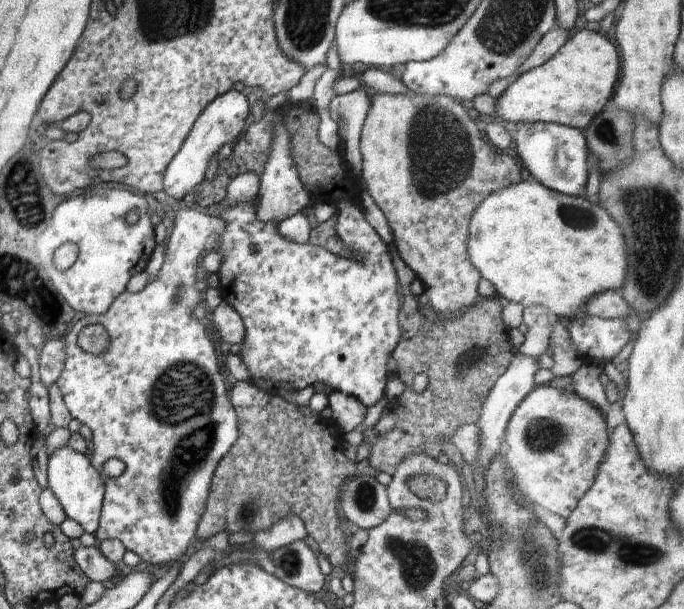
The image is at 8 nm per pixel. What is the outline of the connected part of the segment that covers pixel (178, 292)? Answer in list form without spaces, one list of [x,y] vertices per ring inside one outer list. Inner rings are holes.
[[[190,205],[184,210],[177,212],[177,215],[173,217],[174,228],[170,236],[168,236],[168,245],[165,246],[164,262],[160,268],[158,274],[155,276],[152,282],[148,283],[143,290],[138,293],[130,293],[128,291],[122,292],[114,302],[110,305],[107,312],[100,315],[84,314],[84,318],[80,318],[80,322],[74,324],[74,328],[69,330],[64,337],[64,344],[66,348],[66,362],[64,368],[61,370],[58,380],[55,382],[60,388],[60,392],[63,396],[64,404],[70,411],[71,417],[77,420],[80,424],[86,424],[92,430],[91,448],[93,448],[92,466],[96,467],[96,470],[100,472],[102,466],[110,460],[110,458],[117,458],[120,462],[124,462],[124,472],[116,478],[106,478],[104,480],[104,500],[101,510],[101,517],[99,520],[99,528],[95,532],[97,542],[116,539],[120,540],[126,547],[126,550],[131,554],[134,554],[137,558],[140,558],[144,562],[150,562],[157,565],[162,563],[177,562],[183,560],[184,552],[187,552],[190,542],[196,537],[196,530],[198,530],[198,524],[200,518],[204,514],[207,498],[209,496],[212,477],[218,463],[226,454],[230,447],[236,442],[238,438],[238,421],[234,406],[232,406],[229,398],[229,391],[226,389],[223,376],[220,376],[218,372],[218,360],[217,353],[214,350],[213,342],[210,341],[204,325],[200,323],[192,312],[197,306],[203,304],[203,294],[196,290],[194,286],[196,284],[197,268],[201,264],[202,254],[205,250],[215,251],[218,248],[218,242],[220,242],[220,236],[224,234],[226,230],[226,222],[218,216],[210,216],[205,212],[201,213],[196,210],[192,210]],[[87,325],[102,325],[107,329],[108,336],[110,336],[110,346],[108,346],[108,352],[100,354],[100,356],[94,356],[94,354],[88,354],[84,352],[78,346],[78,334]]]

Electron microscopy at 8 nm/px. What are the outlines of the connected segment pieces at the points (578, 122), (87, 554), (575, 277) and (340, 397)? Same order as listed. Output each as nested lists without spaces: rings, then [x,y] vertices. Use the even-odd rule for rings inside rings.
[[[582,29],[538,68],[510,79],[509,86],[496,100],[495,119],[508,126],[516,122],[544,122],[580,130],[609,107],[614,84],[620,72],[620,57],[606,35]]]
[[[81,545],[74,551],[76,564],[92,582],[110,580],[116,573],[116,564],[110,562],[97,546],[84,547]]]
[[[536,180],[520,181],[518,184],[512,184],[508,188],[496,190],[492,192],[488,198],[482,200],[482,204],[474,210],[472,218],[470,218],[470,226],[468,226],[468,254],[470,262],[474,264],[474,268],[481,274],[481,278],[485,278],[492,283],[496,290],[496,294],[504,296],[509,301],[521,304],[523,307],[529,306],[546,306],[548,310],[552,310],[554,314],[564,322],[568,322],[584,311],[584,307],[588,304],[590,298],[602,294],[602,292],[620,293],[624,280],[626,280],[626,270],[628,270],[628,258],[626,256],[626,240],[622,230],[605,208],[600,204],[591,203],[586,197],[568,196],[555,190],[550,190],[547,186],[540,184]]]
[[[336,391],[328,395],[328,406],[333,412],[331,420],[344,433],[351,432],[362,424],[367,409],[356,397]]]

